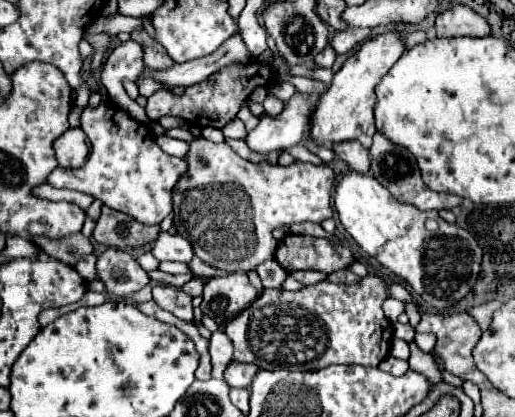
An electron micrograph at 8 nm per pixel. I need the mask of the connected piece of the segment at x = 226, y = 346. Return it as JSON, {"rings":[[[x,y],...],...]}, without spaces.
{"rings":[[[216,330],[210,338],[210,356],[212,356],[212,376],[223,379],[224,368],[232,360],[232,342],[222,330]]]}

